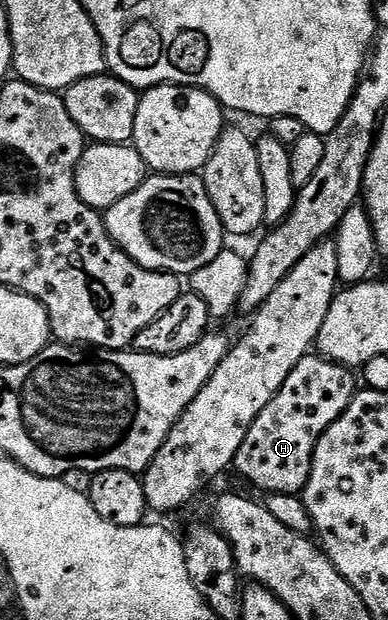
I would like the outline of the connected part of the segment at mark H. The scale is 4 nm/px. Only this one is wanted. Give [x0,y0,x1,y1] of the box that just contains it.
[233,353,357,496]

